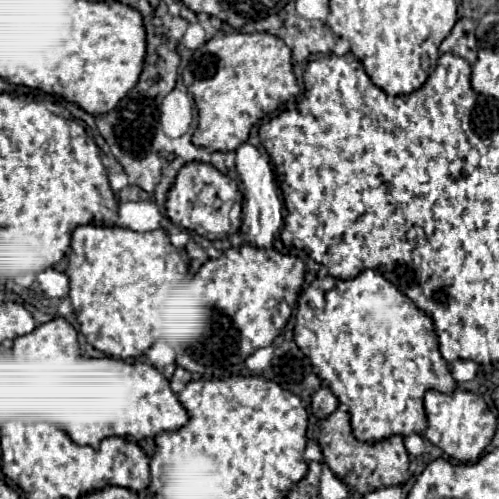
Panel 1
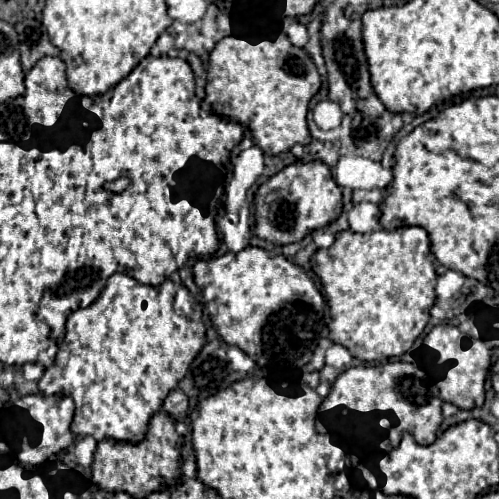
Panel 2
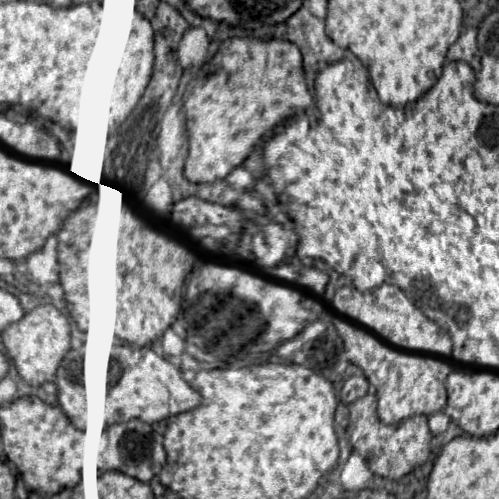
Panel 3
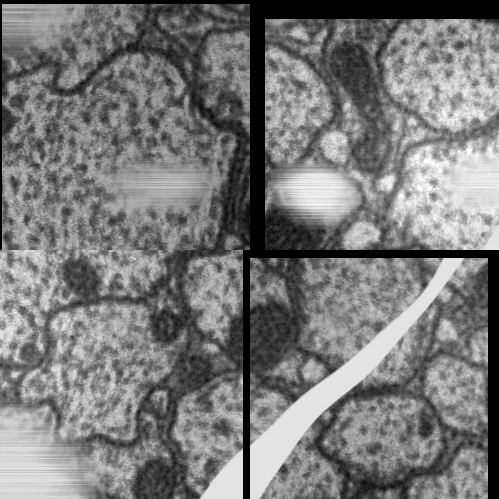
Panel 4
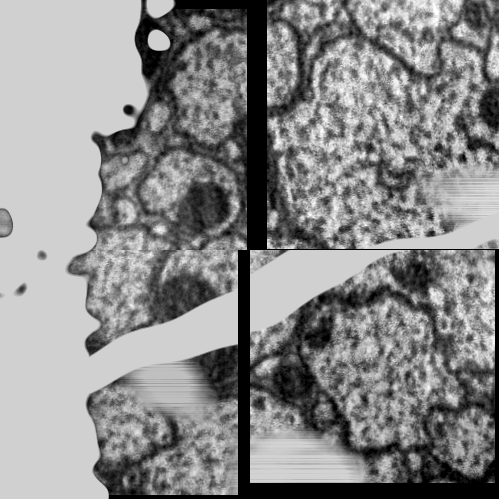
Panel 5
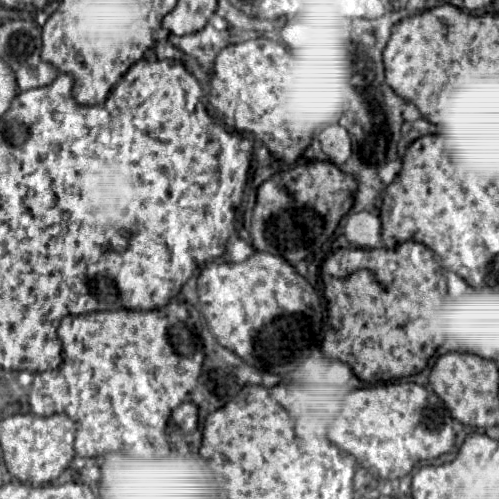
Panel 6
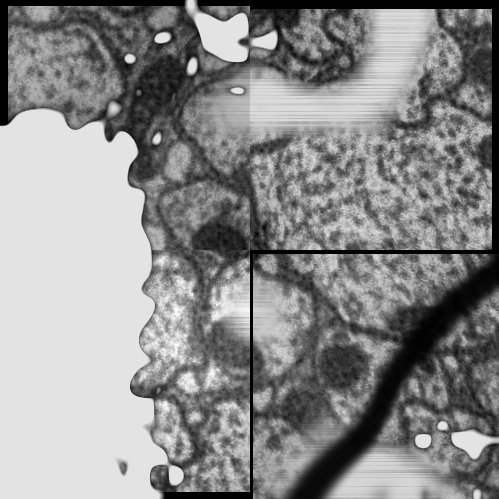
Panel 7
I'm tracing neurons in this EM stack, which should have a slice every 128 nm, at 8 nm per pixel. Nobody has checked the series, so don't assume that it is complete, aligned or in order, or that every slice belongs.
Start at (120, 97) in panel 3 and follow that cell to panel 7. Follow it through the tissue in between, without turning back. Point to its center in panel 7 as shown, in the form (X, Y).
(53, 83)

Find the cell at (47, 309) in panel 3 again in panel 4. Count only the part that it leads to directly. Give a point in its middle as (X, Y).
(458, 392)

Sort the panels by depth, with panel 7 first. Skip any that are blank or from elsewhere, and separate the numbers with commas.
7, 6, 4, 5, 2, 1, 3

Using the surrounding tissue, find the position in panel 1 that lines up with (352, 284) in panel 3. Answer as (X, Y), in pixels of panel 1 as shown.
(328, 267)

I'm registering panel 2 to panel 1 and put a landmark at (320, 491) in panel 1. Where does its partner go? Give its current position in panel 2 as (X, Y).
(178, 491)

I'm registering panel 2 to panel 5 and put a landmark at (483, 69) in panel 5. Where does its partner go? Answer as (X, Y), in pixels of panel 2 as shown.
(25, 92)

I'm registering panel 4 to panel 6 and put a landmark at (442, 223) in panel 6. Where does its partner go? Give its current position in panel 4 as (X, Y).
(449, 235)

